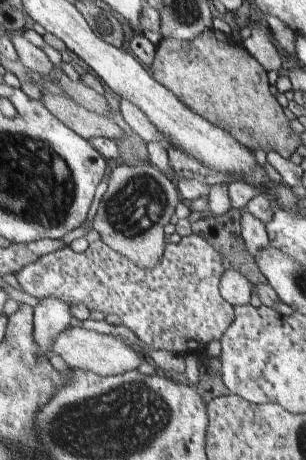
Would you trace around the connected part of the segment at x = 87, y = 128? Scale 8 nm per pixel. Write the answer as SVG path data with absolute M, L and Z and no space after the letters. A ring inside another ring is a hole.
M44 94L42 102L59 121L66 123L67 127L78 132L80 136L83 136L83 139L106 137L107 139L118 140L124 136L121 127L118 127L111 118L89 111L87 107L77 105L67 96Z

